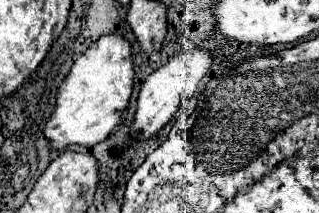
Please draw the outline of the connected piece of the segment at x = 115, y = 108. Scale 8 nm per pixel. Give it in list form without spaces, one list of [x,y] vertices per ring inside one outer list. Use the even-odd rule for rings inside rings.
[[[118,34],[98,38],[80,58],[74,60],[68,76],[62,80],[56,106],[44,124],[44,138],[50,148],[66,150],[70,146],[86,146],[108,138],[108,134],[122,122],[122,110],[128,106],[134,84],[130,44]]]

